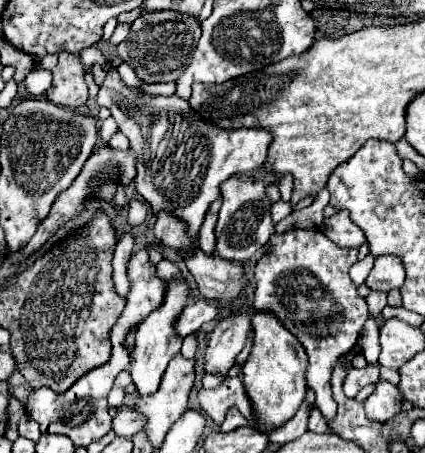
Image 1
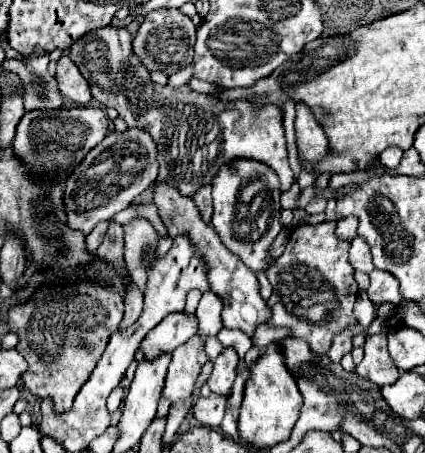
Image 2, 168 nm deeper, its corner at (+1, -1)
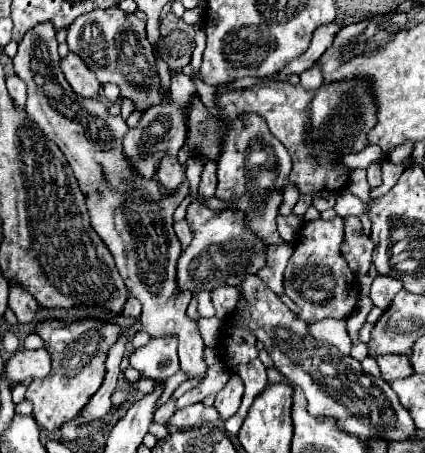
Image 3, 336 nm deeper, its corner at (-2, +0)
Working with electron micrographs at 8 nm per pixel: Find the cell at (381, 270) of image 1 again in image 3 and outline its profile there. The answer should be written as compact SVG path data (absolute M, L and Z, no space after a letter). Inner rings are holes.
M377 276L373 280L373 286L371 286L371 300L375 302L377 308L381 310L387 310L389 304L393 302L393 296L403 288L401 282L393 280L393 278L385 278L385 276Z

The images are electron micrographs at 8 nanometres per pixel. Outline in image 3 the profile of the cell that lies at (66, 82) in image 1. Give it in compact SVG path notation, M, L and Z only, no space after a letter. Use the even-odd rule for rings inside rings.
M69 52L67 58L61 60L61 72L65 74L65 78L75 94L79 94L83 98L97 98L101 84L97 82L93 72L87 68L87 64L79 56Z

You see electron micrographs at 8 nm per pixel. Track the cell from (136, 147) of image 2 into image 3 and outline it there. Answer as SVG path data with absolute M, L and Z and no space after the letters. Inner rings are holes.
M177 72L171 80L171 90L169 90L169 96L167 100L163 100L161 104L157 106L151 106L137 128L131 128L127 132L127 136L123 138L123 150L125 154L129 156L131 164L135 166L135 170L145 176L145 178L153 178L157 168L159 168L159 162L165 154L173 152L173 156L177 156L179 148L185 144L185 132L187 132L187 114L189 114L189 106L195 98L195 84L193 84L193 78L183 74L183 72Z

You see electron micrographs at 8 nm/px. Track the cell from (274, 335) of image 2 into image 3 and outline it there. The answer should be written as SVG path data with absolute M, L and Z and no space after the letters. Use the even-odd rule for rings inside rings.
M325 318L321 322L315 322L309 326L309 334L317 336L319 340L325 340L327 344L337 346L341 352L349 354L351 350L351 338L347 334L347 322L345 320L335 320L335 318Z

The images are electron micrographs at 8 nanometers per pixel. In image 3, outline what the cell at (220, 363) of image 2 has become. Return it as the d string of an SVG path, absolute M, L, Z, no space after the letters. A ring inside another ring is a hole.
M233 374L229 378L227 386L217 394L215 404L213 404L215 410L219 412L219 420L227 420L227 418L231 418L237 412L237 408L241 404L243 390L245 390L245 386L241 384L241 378L237 374Z

